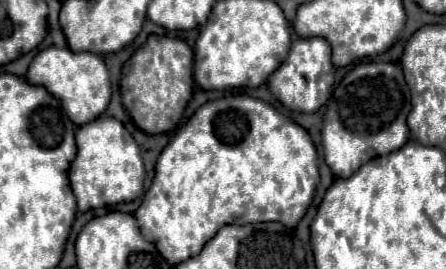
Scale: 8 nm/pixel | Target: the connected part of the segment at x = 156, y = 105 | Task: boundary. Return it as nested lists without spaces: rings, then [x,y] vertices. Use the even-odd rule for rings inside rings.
[[[151,35],[123,65],[121,97],[123,107],[133,117],[135,125],[151,135],[169,133],[179,123],[183,109],[193,93],[193,51],[177,37]]]

